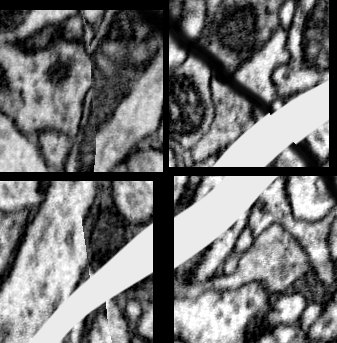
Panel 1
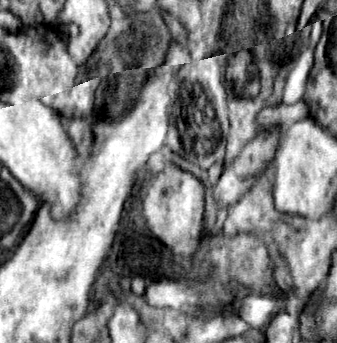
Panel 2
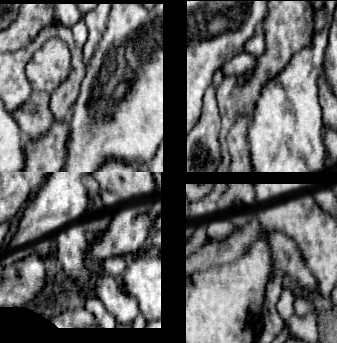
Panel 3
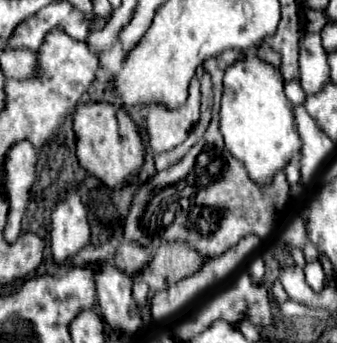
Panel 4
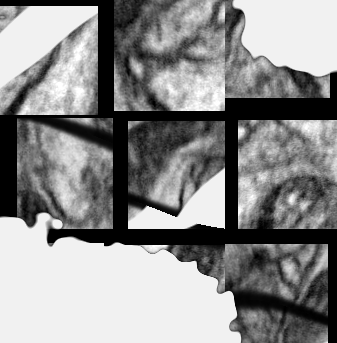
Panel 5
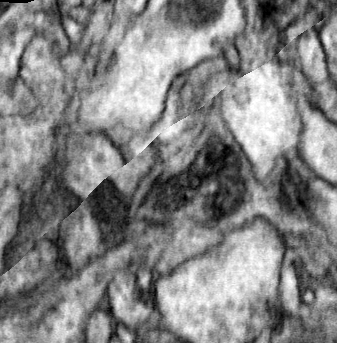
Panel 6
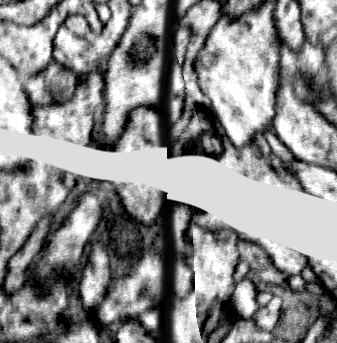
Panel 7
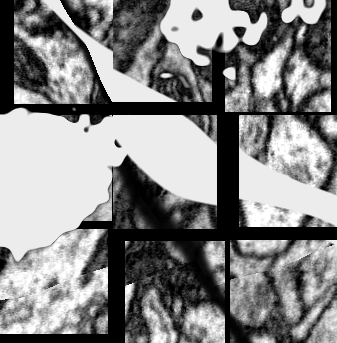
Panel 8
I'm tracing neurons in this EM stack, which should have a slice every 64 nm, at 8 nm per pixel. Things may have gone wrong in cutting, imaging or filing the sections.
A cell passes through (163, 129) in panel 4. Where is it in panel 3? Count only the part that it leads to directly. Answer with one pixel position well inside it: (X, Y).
(197, 163)

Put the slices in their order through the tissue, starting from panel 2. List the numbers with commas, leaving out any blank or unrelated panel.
2, 8, 1, 5, 3, 7, 6, 4

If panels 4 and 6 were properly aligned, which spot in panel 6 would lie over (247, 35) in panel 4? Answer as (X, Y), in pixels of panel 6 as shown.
(219, 46)

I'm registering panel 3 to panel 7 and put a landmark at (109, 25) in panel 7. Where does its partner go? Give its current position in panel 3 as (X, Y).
(86, 46)

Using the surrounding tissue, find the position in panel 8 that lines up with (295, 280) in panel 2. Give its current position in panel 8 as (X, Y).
(294, 316)

